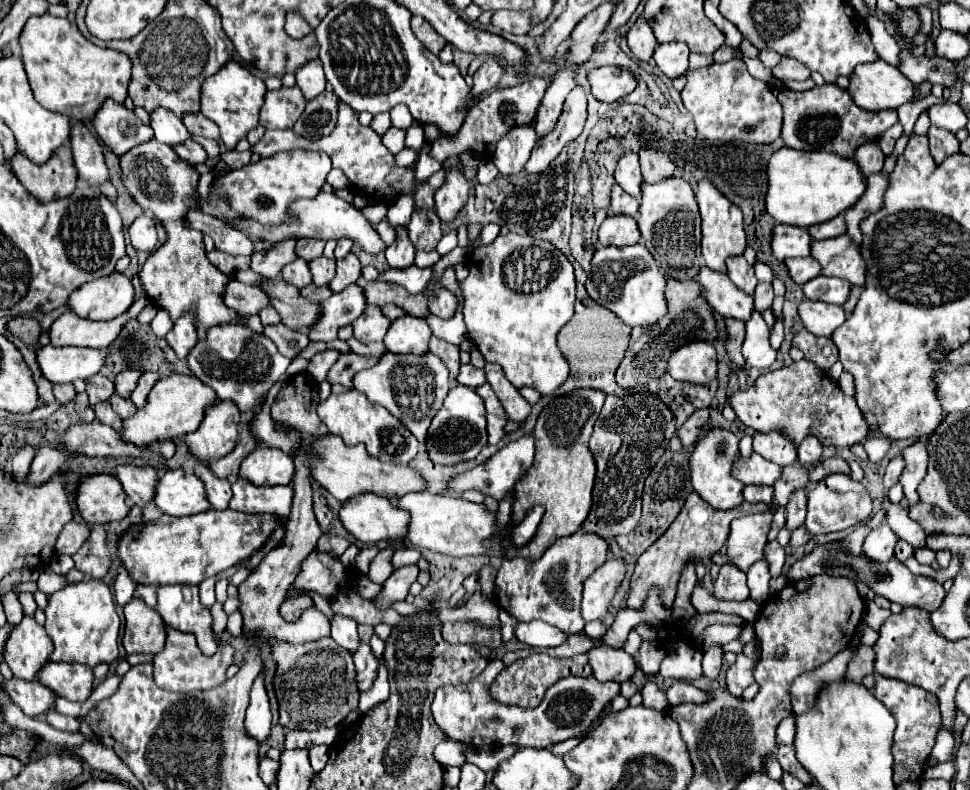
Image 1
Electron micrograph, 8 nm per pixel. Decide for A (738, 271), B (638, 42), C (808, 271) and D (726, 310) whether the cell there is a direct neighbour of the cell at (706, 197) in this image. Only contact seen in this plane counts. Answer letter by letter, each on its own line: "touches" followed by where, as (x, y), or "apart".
A: touches (731, 258)
B: apart
C: apart
D: touches (714, 269)

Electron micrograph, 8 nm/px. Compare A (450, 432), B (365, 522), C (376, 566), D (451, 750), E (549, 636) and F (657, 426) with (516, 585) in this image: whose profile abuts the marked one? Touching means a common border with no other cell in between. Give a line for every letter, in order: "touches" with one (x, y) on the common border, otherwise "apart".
A: apart
B: apart
C: apart
D: apart
E: touches (547, 623)
F: touches (593, 533)

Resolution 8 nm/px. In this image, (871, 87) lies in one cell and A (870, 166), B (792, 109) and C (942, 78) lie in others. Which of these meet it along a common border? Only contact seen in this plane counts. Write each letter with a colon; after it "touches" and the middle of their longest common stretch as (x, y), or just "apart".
A: apart
B: touches (863, 107)
C: touches (906, 77)

